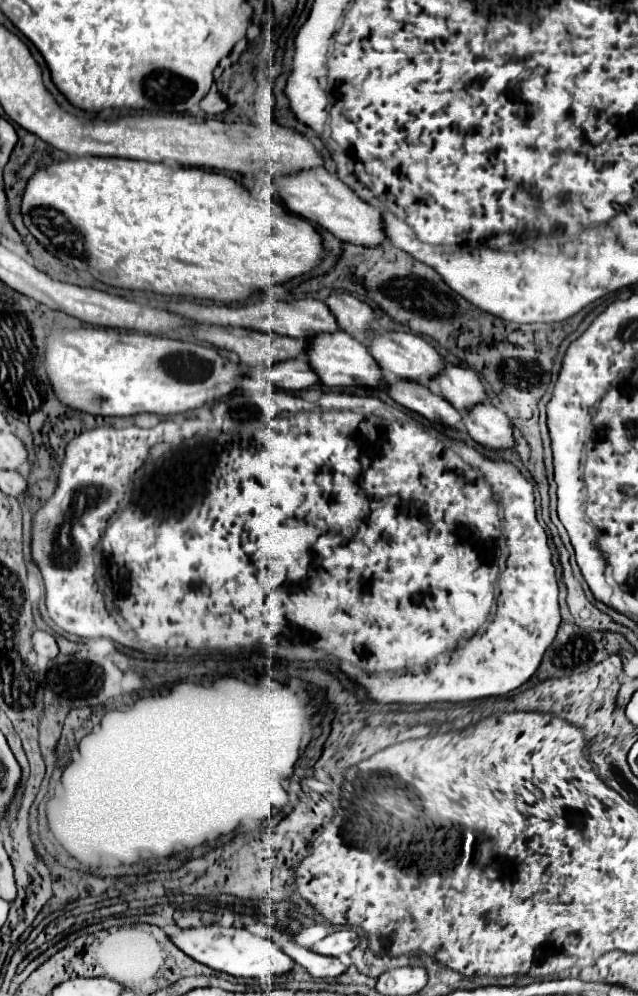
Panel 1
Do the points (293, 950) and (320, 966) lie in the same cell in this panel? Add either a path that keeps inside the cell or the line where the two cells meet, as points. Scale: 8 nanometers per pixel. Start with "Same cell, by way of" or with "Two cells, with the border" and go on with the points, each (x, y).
Same cell, by way of (306, 959)

